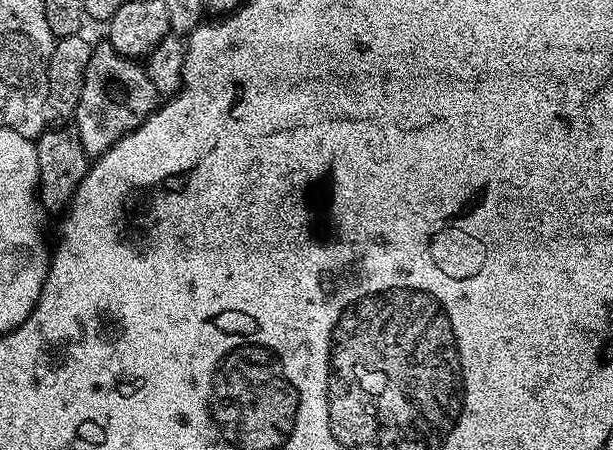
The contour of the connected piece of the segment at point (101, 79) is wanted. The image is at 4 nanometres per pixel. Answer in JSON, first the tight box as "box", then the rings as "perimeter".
{"box":[75,41,158,156],"perimeter":[[[98,41],[91,52],[91,60],[87,60],[87,72],[83,72],[83,88],[75,115],[75,128],[86,154],[99,156],[107,152],[123,136],[139,128],[158,105],[157,89],[151,84],[144,65],[115,52],[109,41]]]}

